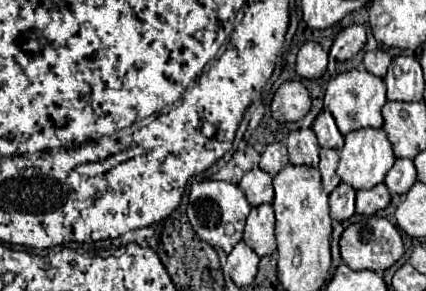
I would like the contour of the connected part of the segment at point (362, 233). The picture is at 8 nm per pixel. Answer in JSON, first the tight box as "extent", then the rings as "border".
{"extent":[340,217,404,271],"border":[[[366,217],[358,223],[352,223],[340,237],[340,255],[344,263],[354,269],[354,271],[384,271],[392,267],[402,255],[404,255],[404,243],[398,227],[394,227],[388,219],[384,217]]]}

